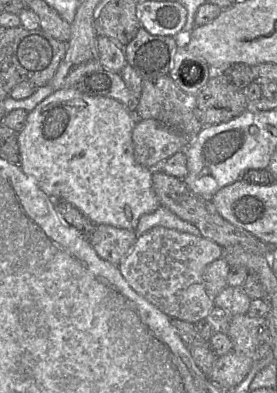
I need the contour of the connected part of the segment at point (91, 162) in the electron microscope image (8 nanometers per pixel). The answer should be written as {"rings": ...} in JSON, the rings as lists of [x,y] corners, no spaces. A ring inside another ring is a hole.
{"rings":[[[73,87],[54,91],[39,103],[34,110],[28,113],[24,129],[17,135],[20,151],[19,165],[24,173],[35,178],[39,187],[45,192],[45,194],[47,194],[47,196],[52,199],[61,199],[71,203],[94,224],[110,225],[116,228],[135,230],[143,215],[152,213],[161,206],[153,185],[153,173],[159,170],[149,169],[140,165],[134,156],[132,133],[136,122],[137,118],[135,115],[128,111],[122,103],[113,98],[88,96]]]}

